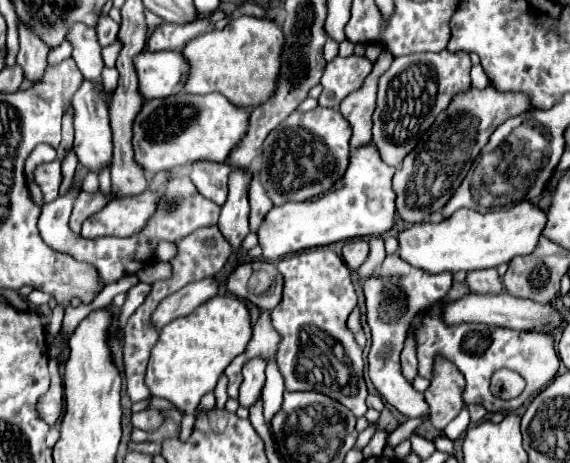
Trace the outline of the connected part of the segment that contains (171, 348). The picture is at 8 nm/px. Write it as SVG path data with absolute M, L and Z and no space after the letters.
M214 296L192 314L176 318L160 330L160 338L152 348L148 368L146 368L146 386L152 396L172 402L176 408L186 414L194 414L200 404L200 398L206 392L212 392L218 376L224 368L246 350L252 336L250 314L246 304L236 296Z

